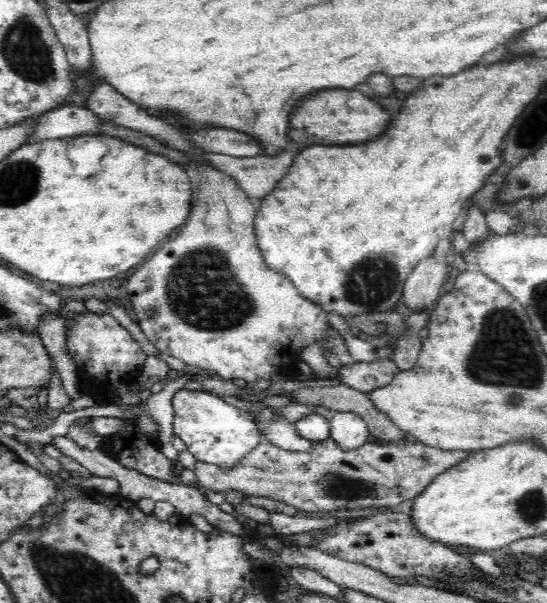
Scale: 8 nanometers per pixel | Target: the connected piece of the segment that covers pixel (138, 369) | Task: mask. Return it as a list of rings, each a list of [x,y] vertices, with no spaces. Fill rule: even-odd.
[[[91,311],[80,313],[74,325],[66,330],[65,350],[74,360],[82,386],[81,394],[97,398],[98,406],[138,406],[146,402],[154,391],[136,387],[140,382],[147,355],[132,334],[112,317],[110,313],[98,315]]]

